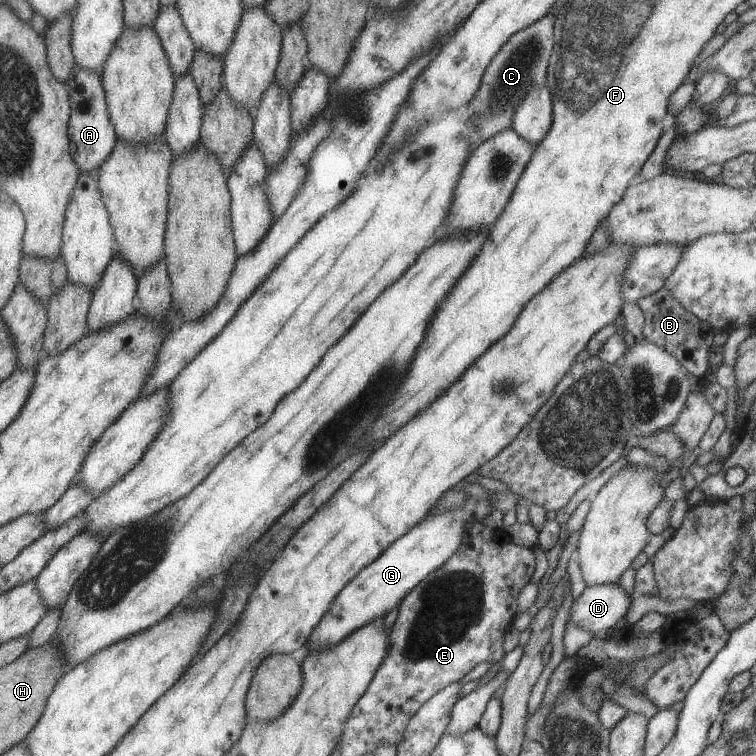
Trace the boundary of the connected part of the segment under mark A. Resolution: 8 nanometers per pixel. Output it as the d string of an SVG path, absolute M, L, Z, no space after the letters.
M75 64L71 68L71 76L68 76L64 84L69 97L70 114L66 130L71 158L79 172L94 174L99 164L103 164L103 160L107 158L107 154L111 154L117 142L115 130L107 112L100 73L87 70L87 68L79 68Z

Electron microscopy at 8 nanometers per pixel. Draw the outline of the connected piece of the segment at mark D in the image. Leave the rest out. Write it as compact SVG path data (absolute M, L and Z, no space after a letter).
M593 584L585 587L572 602L568 621L593 635L602 634L625 617L632 597L617 584Z

